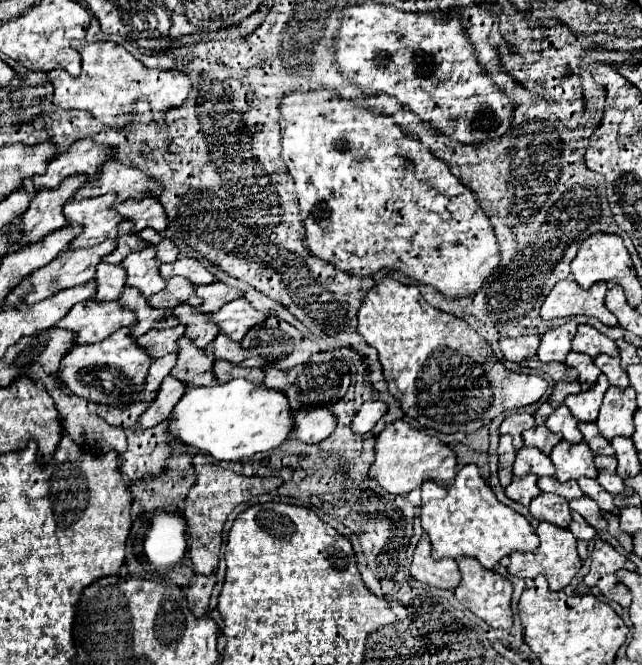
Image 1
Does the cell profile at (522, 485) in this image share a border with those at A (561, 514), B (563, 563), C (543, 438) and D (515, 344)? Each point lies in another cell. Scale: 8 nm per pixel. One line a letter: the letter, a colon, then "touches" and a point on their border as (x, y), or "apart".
A: touches (534, 498)
B: apart
C: apart
D: apart

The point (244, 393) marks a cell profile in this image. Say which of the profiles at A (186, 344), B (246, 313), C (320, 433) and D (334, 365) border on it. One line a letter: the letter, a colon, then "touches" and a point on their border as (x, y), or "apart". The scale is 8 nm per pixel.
A: touches (201, 385)
B: apart
C: touches (293, 424)
D: touches (281, 391)

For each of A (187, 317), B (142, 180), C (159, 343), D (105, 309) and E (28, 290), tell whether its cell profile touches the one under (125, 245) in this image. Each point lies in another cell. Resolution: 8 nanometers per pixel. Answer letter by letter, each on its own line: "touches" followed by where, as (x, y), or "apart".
A: apart
B: apart
C: apart
D: apart
E: touches (110, 251)

